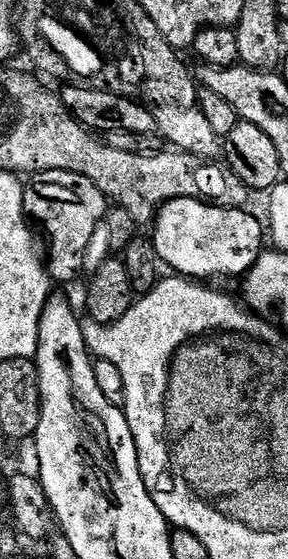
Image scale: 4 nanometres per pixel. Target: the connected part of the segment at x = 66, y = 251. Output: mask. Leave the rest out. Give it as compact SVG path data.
M72 171L35 173L25 182L22 194L27 218L31 222L39 221L50 240L50 258L47 256L44 261L46 272L55 282L76 280L78 273L84 270L84 255L88 251L88 242L92 240L92 231L107 220L106 196L92 179Z

